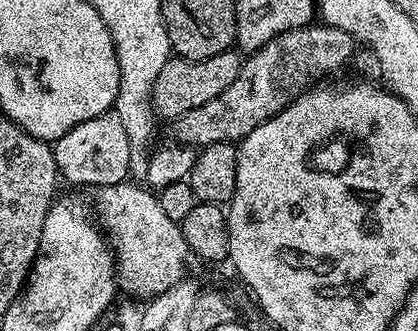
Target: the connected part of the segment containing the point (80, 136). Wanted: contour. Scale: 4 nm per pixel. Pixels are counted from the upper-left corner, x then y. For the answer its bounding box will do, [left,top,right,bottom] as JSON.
[52,112,130,186]

